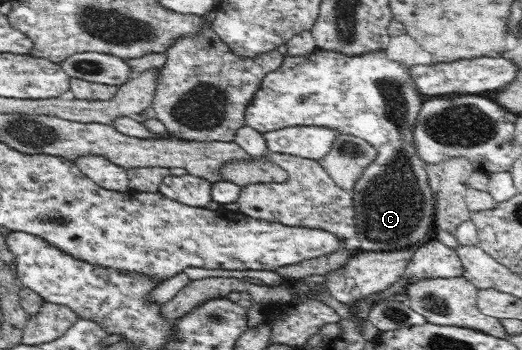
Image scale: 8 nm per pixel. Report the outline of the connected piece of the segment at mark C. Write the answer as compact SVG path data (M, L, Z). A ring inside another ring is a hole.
M316 50L305 55L286 55L285 61L281 64L280 69L276 69L274 72L268 73L266 78L262 80L262 84L259 86L259 90L256 92L254 99L250 101L250 104L246 106L246 124L255 128L256 130L266 133L291 126L323 126L323 128L332 128L335 132L340 134L351 134L366 140L376 150L377 157L372 161L364 170L364 173L357 178L357 182L352 187L350 195L353 198L354 207L354 220L355 220L355 236L358 238L358 251L390 251L390 250L402 250L412 246L420 246L428 241L432 241L435 238L436 224L435 224L435 195L430 188L430 182L428 181L428 172L424 166L427 162L419 160L417 154L415 154L415 146L413 144L413 136L411 136L411 130L414 127L415 119L418 118L419 110L423 105L420 91L413 85L412 75L406 72L406 66L404 64L398 64L398 62L392 62L386 58L386 54L382 52L368 51L362 55L346 55L345 53L330 50Z

